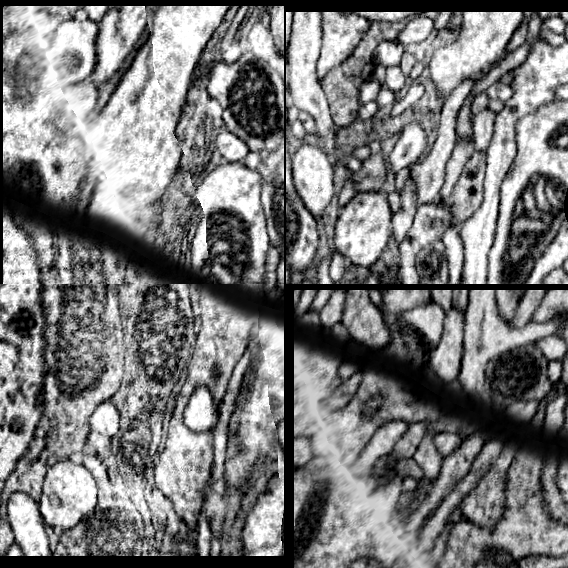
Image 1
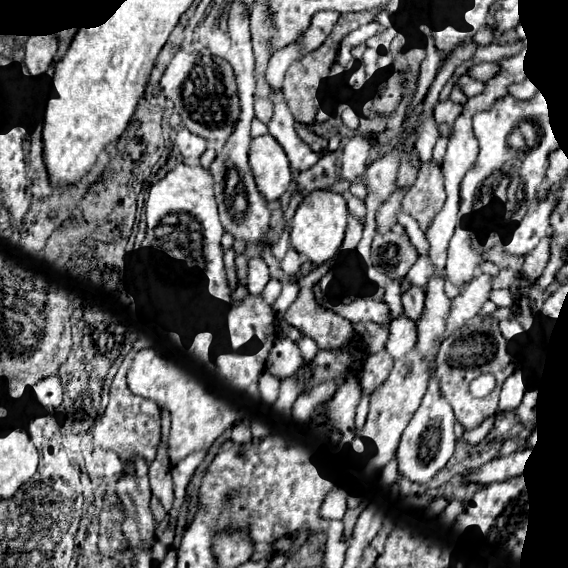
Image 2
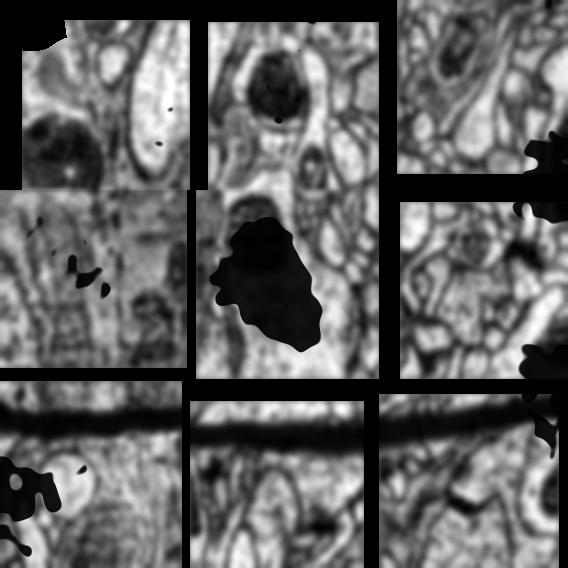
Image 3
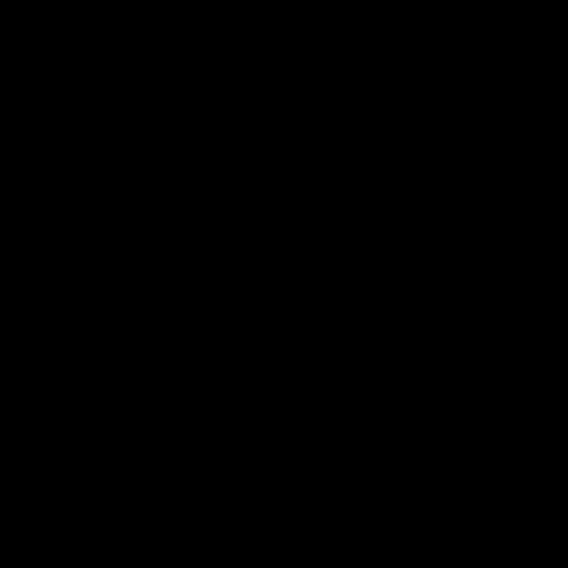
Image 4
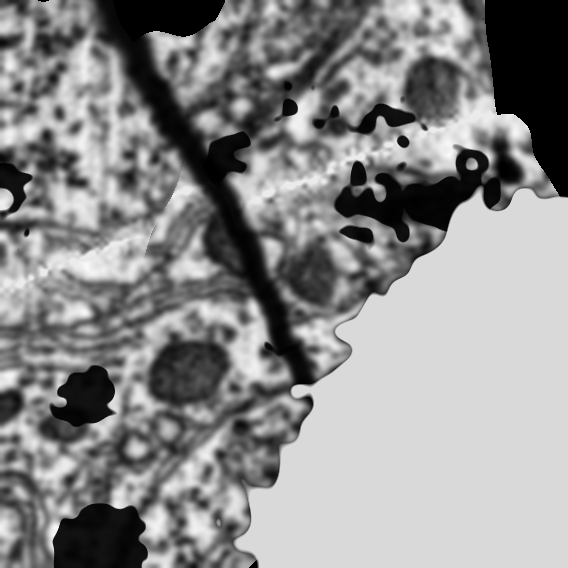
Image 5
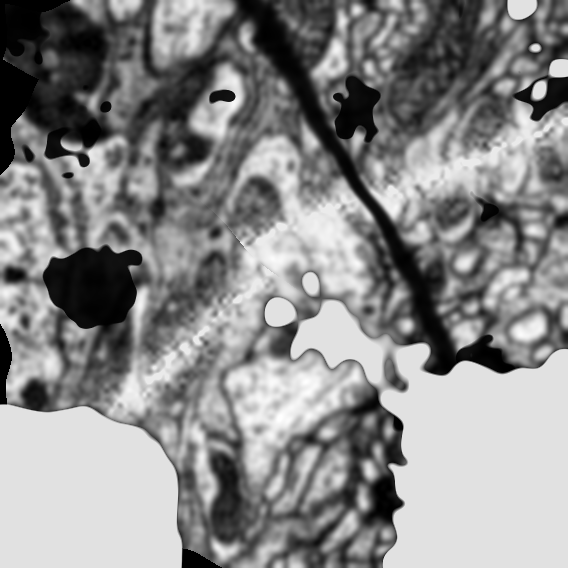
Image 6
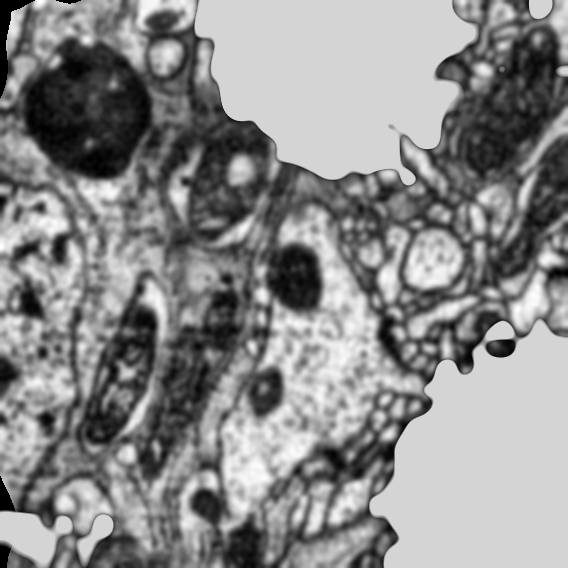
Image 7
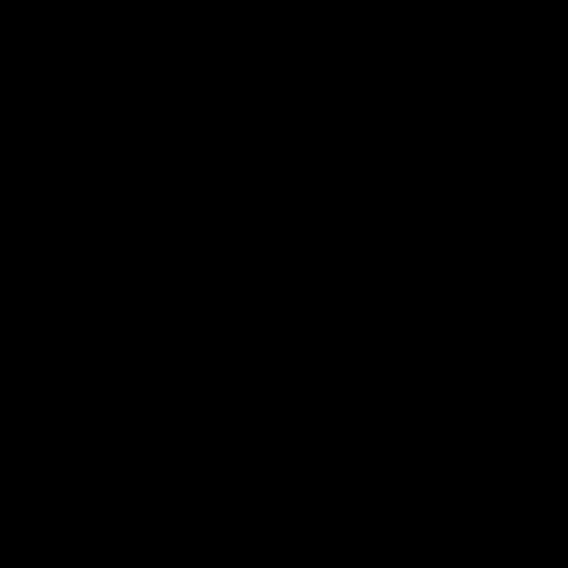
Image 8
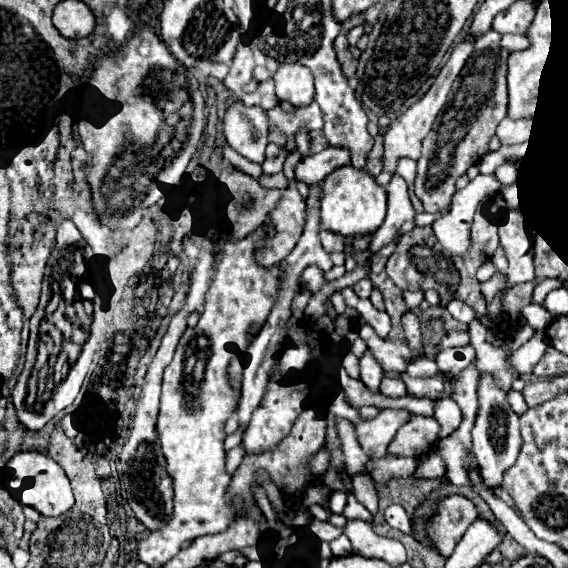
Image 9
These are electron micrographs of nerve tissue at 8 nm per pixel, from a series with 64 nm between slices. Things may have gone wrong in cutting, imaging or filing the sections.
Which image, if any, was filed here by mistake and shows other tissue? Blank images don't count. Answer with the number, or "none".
5

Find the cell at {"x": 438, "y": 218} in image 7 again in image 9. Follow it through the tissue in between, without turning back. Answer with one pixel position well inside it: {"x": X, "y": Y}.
{"x": 313, "y": 171}

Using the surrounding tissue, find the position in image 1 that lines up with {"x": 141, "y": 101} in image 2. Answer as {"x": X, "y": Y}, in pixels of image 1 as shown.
{"x": 182, "y": 110}

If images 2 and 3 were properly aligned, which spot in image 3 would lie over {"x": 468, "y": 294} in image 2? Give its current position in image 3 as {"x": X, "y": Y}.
{"x": 555, "y": 290}

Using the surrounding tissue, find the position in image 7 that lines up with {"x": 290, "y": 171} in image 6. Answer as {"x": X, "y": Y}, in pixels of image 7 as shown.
{"x": 329, "y": 227}

